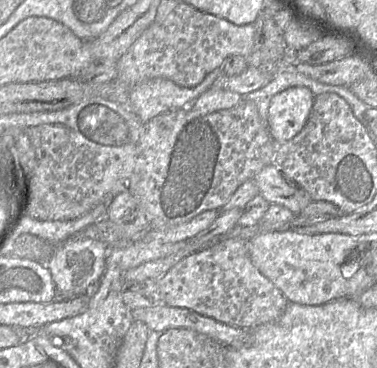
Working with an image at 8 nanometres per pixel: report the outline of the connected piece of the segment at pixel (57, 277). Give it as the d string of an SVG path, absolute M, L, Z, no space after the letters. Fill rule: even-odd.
M73 235L56 247L54 255L47 263L59 299L70 299L91 293L106 270L109 247L100 241Z

